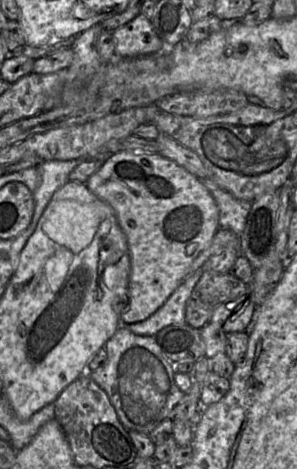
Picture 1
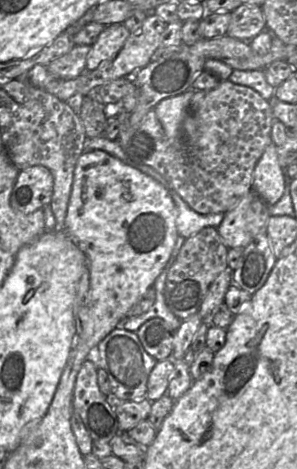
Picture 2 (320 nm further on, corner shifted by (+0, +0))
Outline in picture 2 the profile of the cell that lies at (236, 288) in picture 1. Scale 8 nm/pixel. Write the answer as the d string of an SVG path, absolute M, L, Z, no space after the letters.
M205 227L185 239L167 273L164 290L166 304L175 316L183 321L198 313L210 285L228 268L228 250L215 227Z

